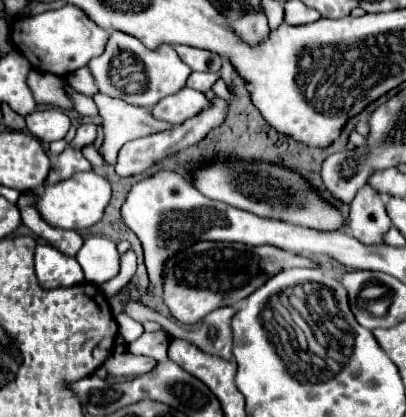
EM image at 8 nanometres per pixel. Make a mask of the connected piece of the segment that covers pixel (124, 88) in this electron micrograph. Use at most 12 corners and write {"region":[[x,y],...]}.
{"region":[[111,33],[89,71],[101,93],[145,109],[181,91],[191,69]]}

